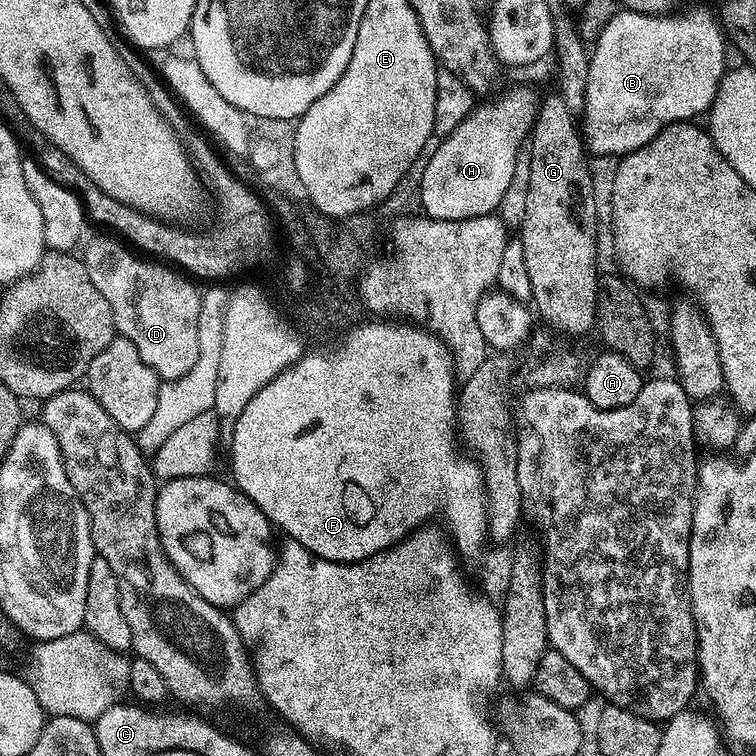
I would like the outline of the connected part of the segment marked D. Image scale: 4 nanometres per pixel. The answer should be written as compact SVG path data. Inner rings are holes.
M100 235L104 236L96 236L88 245L83 245L82 259L90 282L110 302L117 333L134 342L138 354L142 354L142 362L161 381L182 378L198 362L201 289L196 289L197 285L187 275L137 254L111 235Z

